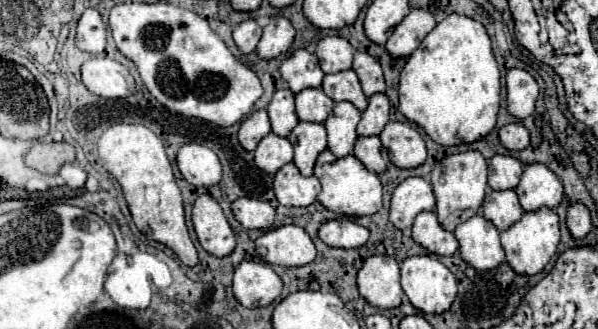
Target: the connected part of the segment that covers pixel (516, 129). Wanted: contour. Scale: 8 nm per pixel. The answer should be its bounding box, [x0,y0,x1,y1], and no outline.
[499,122,531,150]

